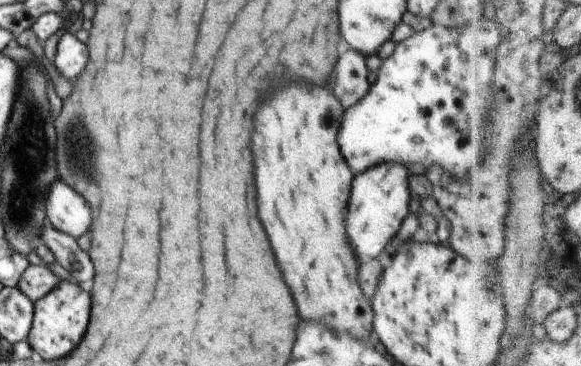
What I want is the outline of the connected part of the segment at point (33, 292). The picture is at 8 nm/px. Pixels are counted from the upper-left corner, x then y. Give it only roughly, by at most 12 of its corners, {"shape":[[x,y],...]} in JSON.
{"shape":[[29,265],[17,289],[33,303],[59,285],[44,265]]}

